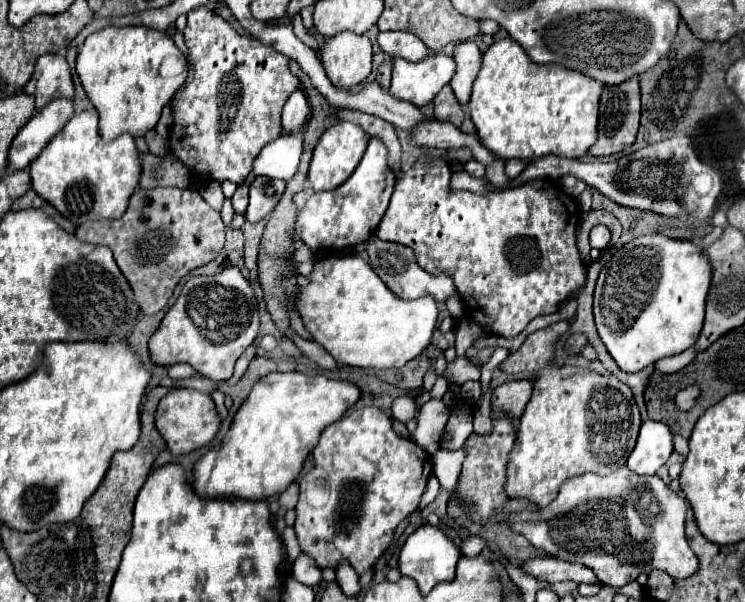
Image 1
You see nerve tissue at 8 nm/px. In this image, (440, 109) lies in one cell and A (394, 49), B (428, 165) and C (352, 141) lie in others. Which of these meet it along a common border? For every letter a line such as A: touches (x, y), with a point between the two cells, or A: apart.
A: apart
B: apart
C: apart

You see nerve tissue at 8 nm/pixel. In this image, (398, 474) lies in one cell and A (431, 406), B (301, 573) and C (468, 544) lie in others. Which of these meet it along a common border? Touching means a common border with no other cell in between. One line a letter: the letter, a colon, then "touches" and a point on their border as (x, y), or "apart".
A: touches (421, 446)
B: touches (312, 558)
C: apart

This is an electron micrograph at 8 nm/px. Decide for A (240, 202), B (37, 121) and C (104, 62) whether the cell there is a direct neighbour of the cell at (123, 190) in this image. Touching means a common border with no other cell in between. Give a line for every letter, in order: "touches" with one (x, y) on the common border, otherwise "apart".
A: apart
B: touches (50, 141)
C: touches (112, 139)

